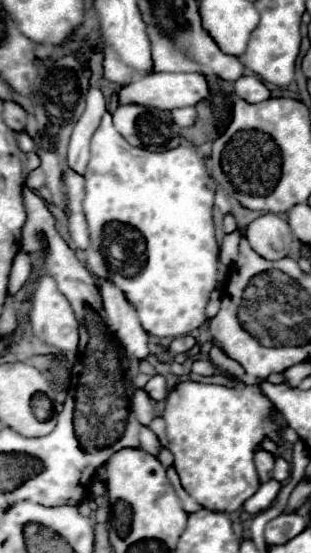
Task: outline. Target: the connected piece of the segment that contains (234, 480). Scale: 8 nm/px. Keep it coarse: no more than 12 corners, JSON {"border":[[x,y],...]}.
{"border":[[179,382],[167,448],[181,486],[233,512],[259,490],[253,456],[281,442],[257,384]]}

